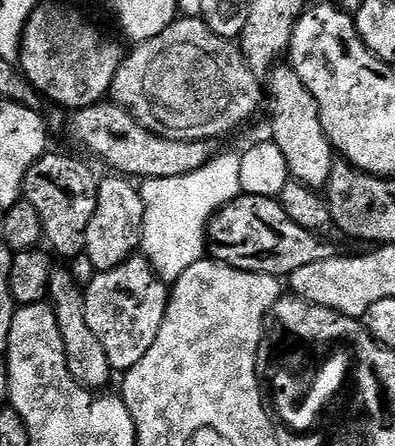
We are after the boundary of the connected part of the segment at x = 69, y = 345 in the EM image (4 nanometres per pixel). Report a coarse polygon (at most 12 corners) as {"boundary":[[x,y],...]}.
{"boundary":[[66,268],[47,287],[69,375],[100,391],[113,370]]}

